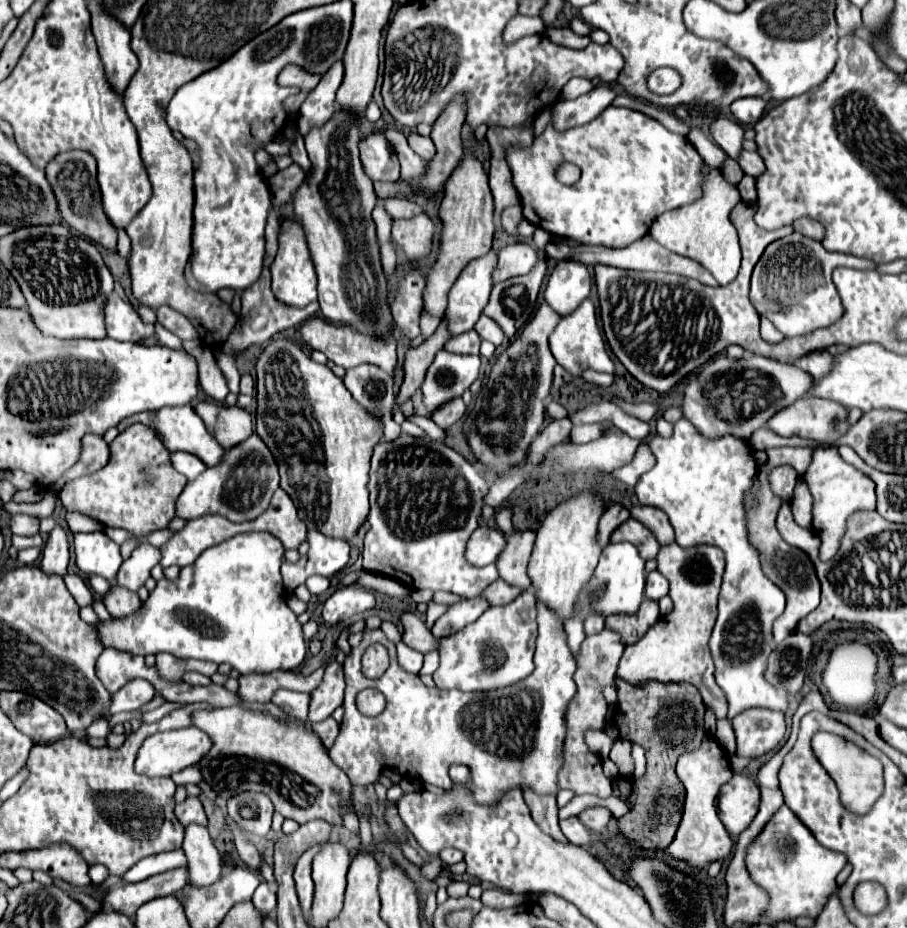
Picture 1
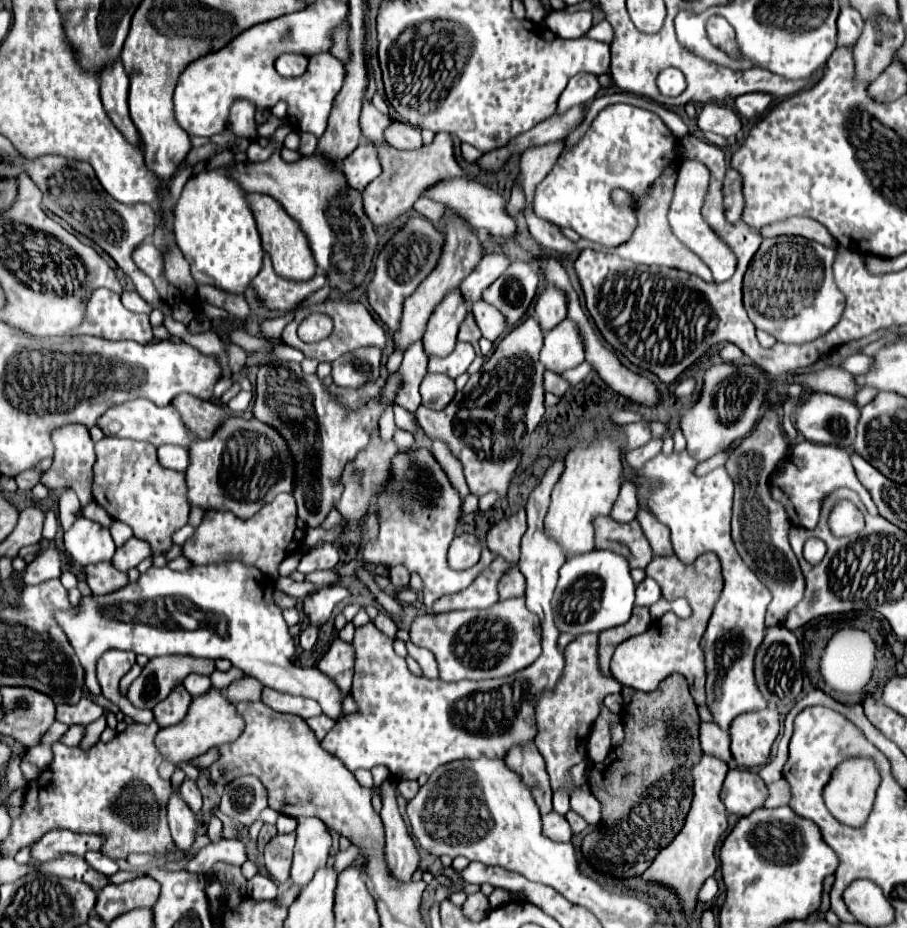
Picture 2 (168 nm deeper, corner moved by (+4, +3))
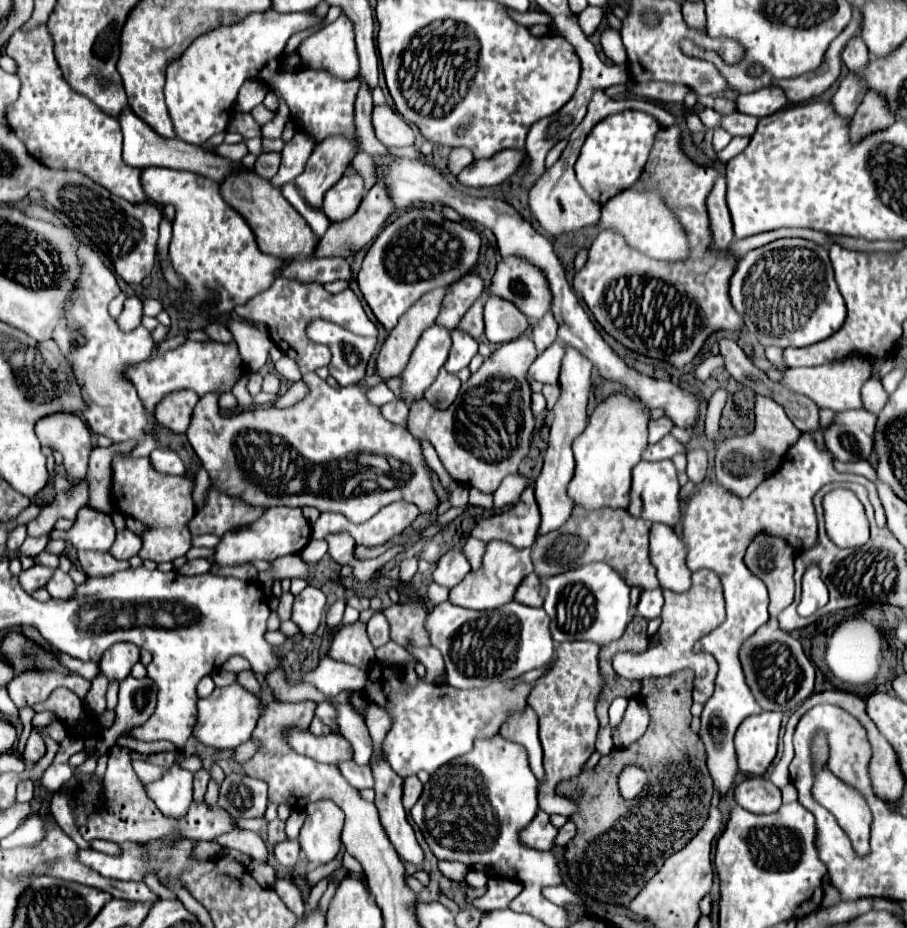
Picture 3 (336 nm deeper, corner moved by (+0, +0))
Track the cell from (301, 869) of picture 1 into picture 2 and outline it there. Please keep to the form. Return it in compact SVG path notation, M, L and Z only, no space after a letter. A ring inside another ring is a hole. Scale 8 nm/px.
M299 817L297 819L297 845L291 865L291 881L299 887L305 887L313 873L325 865L331 849L331 835L325 823L317 817Z

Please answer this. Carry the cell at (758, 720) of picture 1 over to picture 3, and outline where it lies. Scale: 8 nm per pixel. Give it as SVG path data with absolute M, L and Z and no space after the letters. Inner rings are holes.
M761 712L749 716L741 722L735 734L735 750L739 760L739 770L761 776L777 754L781 714Z

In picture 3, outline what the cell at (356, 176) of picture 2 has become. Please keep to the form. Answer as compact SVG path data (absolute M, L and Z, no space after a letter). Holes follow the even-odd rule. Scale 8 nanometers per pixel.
M355 170L353 174L343 176L327 194L323 200L323 212L331 222L341 222L359 208L361 198L365 194L365 180Z

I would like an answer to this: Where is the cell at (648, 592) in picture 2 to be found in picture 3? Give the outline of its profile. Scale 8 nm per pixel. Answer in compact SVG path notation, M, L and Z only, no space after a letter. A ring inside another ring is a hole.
M661 588L643 590L643 592L641 592L639 604L637 604L637 612L639 612L643 618L651 620L651 618L661 616L661 608L663 608L663 594L661 594Z

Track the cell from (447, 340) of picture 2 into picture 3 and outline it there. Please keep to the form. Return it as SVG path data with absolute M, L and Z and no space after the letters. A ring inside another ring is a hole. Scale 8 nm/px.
M433 324L419 338L417 348L411 354L409 364L403 370L403 390L411 400L423 398L423 392L437 378L439 368L449 358L451 348L451 330L441 328L441 324Z

